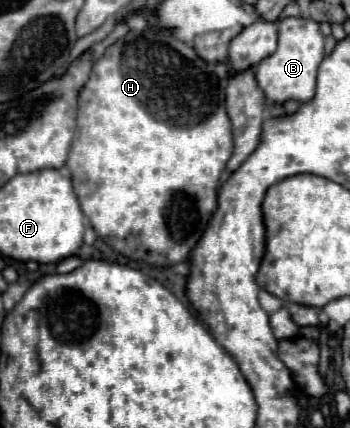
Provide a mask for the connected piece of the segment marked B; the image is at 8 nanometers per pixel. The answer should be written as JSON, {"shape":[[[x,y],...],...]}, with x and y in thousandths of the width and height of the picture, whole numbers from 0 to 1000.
{"shape":[[[817,40],[794,49],[794,114],[726,157],[731,189],[766,245],[811,245],[817,236],[880,241],[903,213],[903,166],[926,138],[926,82],[891,44]]]}

